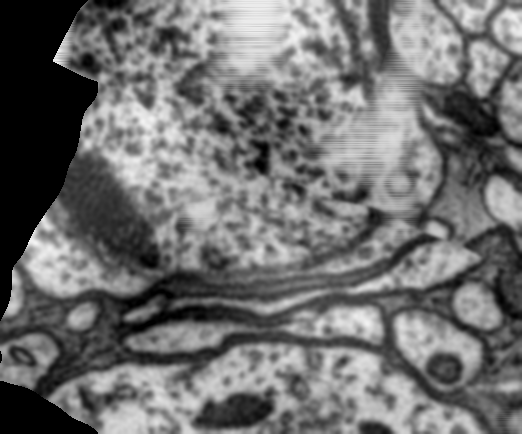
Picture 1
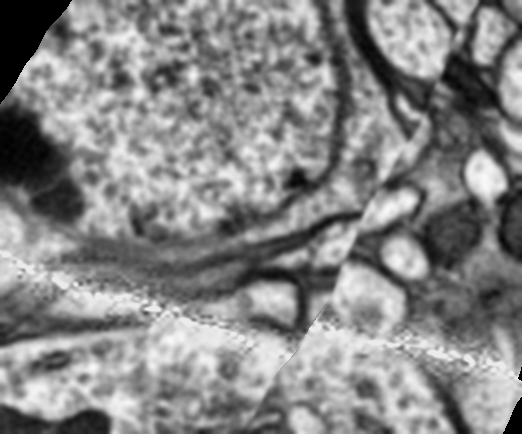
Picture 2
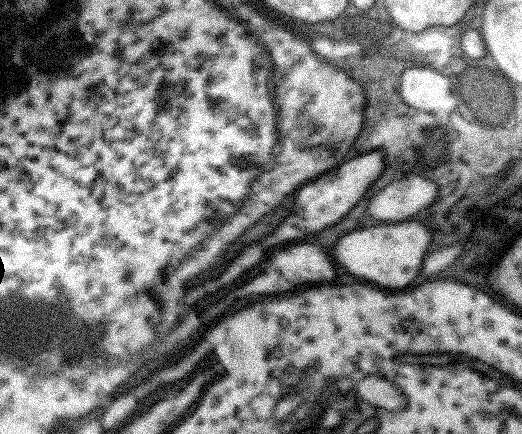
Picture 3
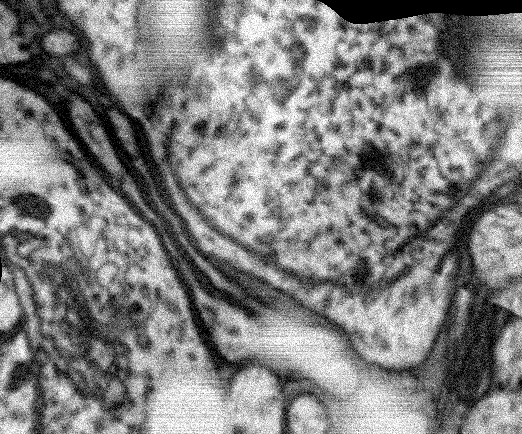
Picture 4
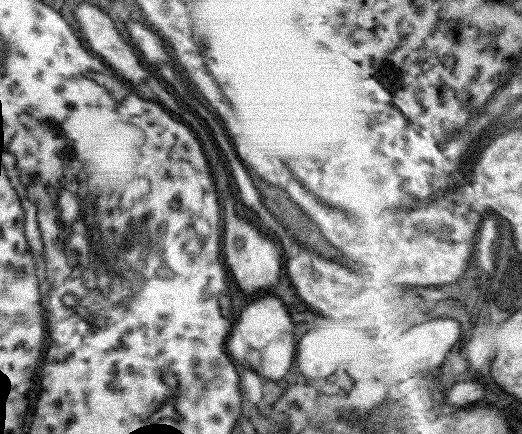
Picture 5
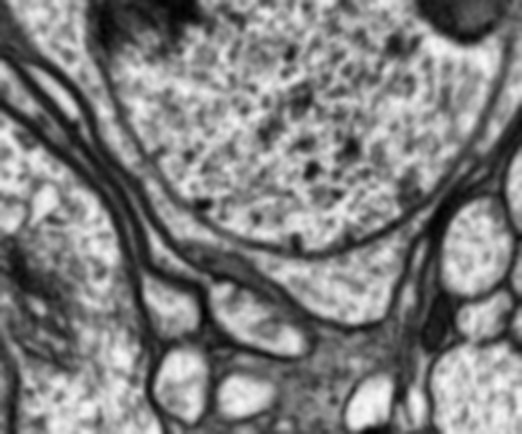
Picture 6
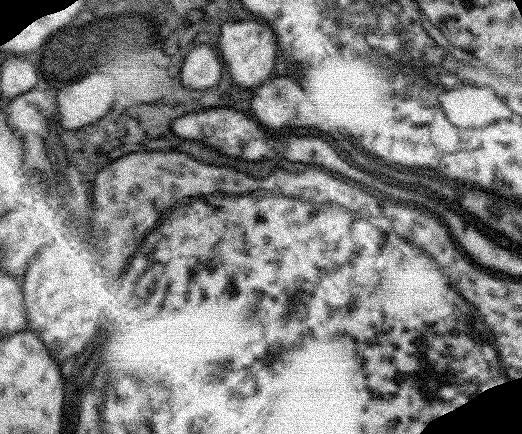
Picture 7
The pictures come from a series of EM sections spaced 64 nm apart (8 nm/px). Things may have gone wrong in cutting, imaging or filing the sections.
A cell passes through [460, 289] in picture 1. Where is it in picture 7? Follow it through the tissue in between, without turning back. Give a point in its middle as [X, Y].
[201, 70]

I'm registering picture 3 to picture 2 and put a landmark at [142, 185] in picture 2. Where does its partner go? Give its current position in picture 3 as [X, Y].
[142, 266]

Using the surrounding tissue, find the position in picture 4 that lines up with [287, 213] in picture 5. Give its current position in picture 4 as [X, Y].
[268, 300]

